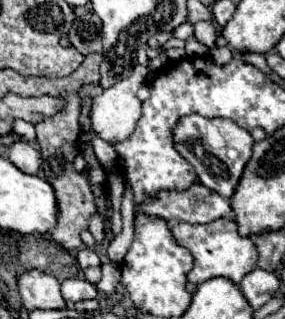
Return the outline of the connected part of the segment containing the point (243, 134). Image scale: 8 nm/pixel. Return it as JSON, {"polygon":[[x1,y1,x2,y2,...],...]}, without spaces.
{"polygon":[[186,115,174,127,174,141,180,155,196,169,200,183,230,199,232,191,236,191,236,183,240,181,244,165,252,157,252,135,230,119,206,119,202,115]]}

